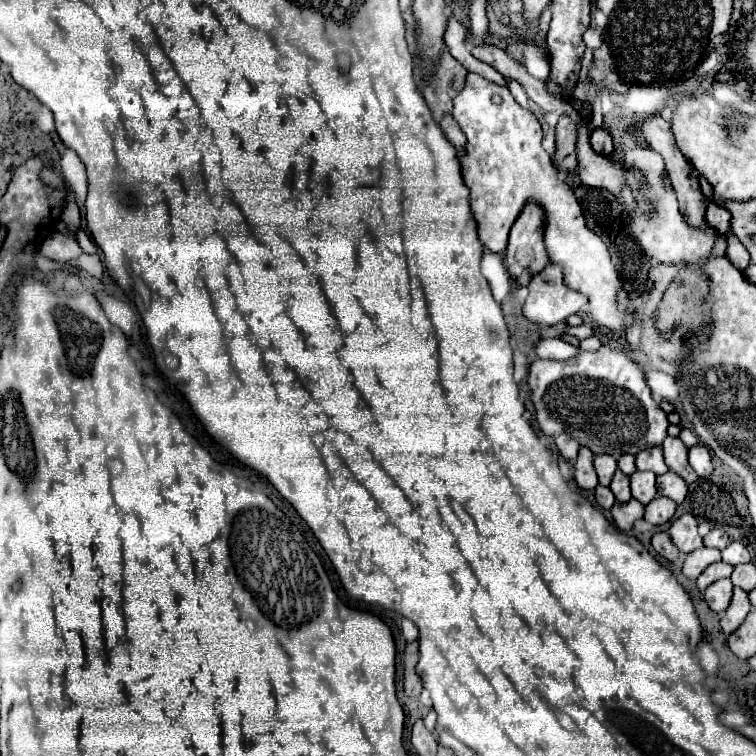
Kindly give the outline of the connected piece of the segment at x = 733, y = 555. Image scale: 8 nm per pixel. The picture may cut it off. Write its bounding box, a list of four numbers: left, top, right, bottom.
[722,541,750,565]

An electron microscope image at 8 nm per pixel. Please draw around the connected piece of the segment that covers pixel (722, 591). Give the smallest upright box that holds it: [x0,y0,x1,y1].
[704,579,734,613]

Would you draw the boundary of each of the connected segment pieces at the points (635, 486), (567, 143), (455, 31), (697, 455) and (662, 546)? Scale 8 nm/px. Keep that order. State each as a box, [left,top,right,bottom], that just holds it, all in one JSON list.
[[630,471,656,505],[556,117,578,173],[444,15,506,85],[690,445,712,477],[652,533,678,561]]

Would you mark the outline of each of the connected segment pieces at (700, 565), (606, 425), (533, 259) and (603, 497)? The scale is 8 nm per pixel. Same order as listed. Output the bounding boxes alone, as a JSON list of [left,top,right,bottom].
[[682,547,720,579],[528,345,668,457],[504,199,548,279],[596,485,614,509]]

